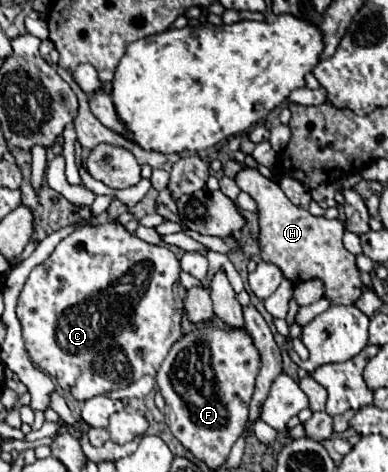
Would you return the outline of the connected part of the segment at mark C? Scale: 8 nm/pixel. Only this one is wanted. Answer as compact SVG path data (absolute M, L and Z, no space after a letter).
M119 222L115 224L101 224L101 226L85 226L75 230L73 234L69 234L67 238L63 238L57 248L49 254L49 258L35 266L25 282L25 288L21 292L19 304L17 304L17 318L21 322L23 328L23 340L25 340L25 348L31 356L31 360L49 376L53 376L57 380L57 384L63 390L69 390L71 396L75 400L89 400L93 396L105 394L109 390L117 390L117 388L125 388L131 382L139 380L145 374L155 376L161 362L165 360L165 356L169 354L171 346L179 340L179 328L181 328L181 298L185 298L185 288L179 284L179 262L175 258L175 254L171 250L167 250L165 246L153 246L147 244L143 240L139 240L135 234L127 232Z

